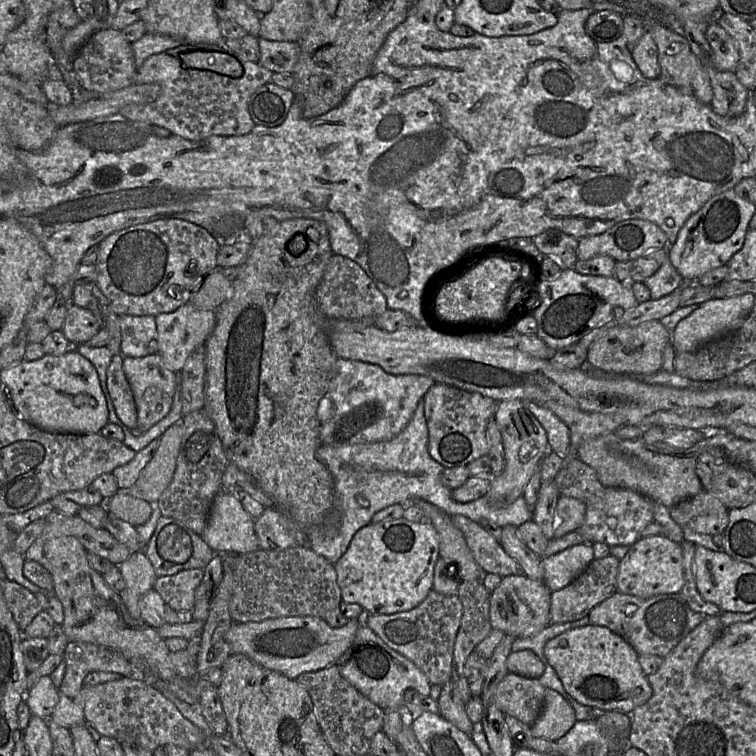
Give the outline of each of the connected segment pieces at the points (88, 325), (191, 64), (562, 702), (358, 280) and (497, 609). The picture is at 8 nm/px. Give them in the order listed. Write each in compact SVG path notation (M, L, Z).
M69 304L61 332L67 340L79 346L90 341L101 328L90 310Z
M192 51L180 54L186 68L212 71L232 78L243 75L242 64L233 56L214 51Z
M547 688L542 711L531 725L532 735L558 740L576 721L576 711L570 702L554 689Z
M333 254L314 292L317 308L333 319L374 319L388 309L386 297L361 266L348 257Z
M508 575L490 596L490 622L492 628L516 638L530 637L551 624L551 591L541 580L521 575Z

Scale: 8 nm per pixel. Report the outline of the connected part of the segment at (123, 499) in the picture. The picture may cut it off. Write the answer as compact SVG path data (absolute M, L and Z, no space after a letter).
M115 493L104 502L106 510L134 527L146 523L152 514L150 503L128 494Z

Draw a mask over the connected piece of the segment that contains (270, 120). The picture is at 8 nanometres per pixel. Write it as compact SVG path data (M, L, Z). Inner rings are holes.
M270 81L252 94L248 109L256 125L274 127L284 122L294 100L295 94L291 89Z

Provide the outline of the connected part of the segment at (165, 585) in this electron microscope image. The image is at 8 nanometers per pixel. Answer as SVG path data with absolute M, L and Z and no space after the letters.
M203 569L182 570L174 575L157 577L153 589L175 611L188 612L194 608L195 592L203 576Z

